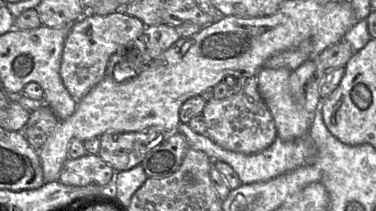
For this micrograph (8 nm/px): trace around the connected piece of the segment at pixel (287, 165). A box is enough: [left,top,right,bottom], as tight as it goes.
[177,122,317,184]

